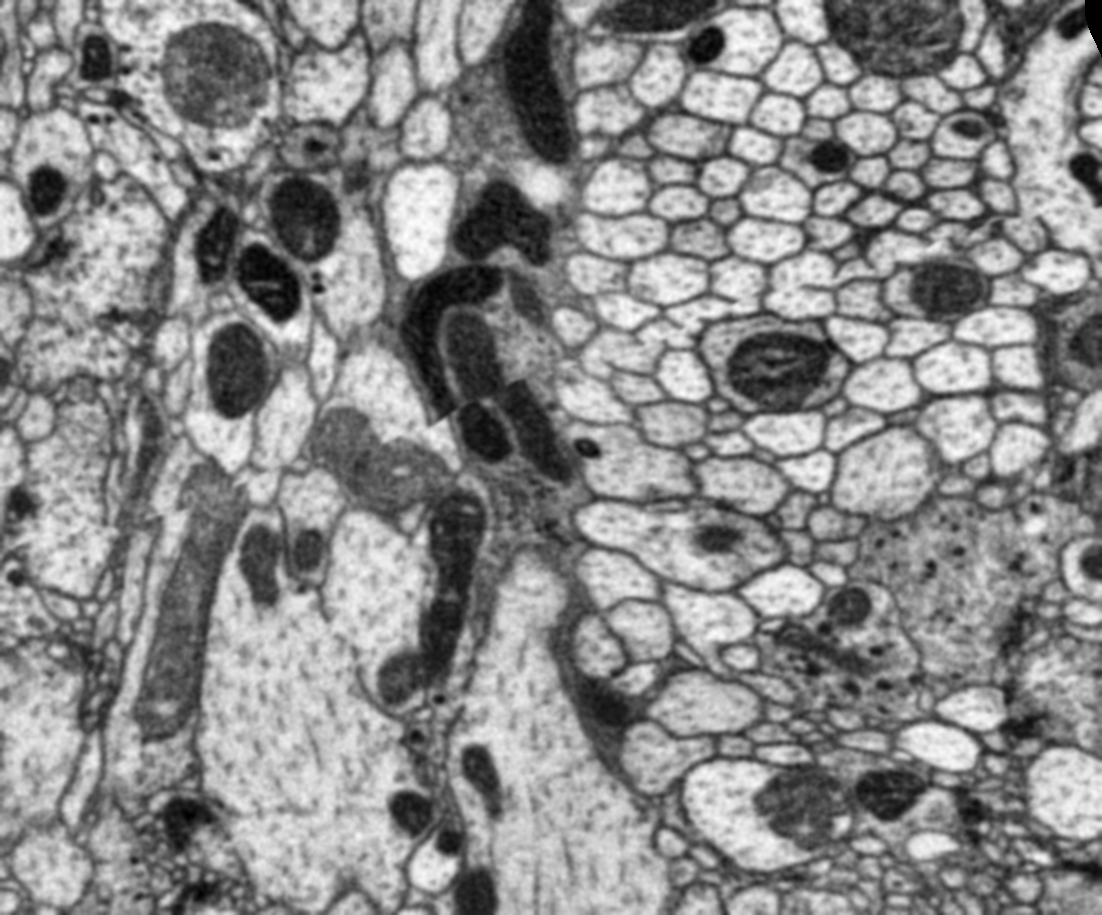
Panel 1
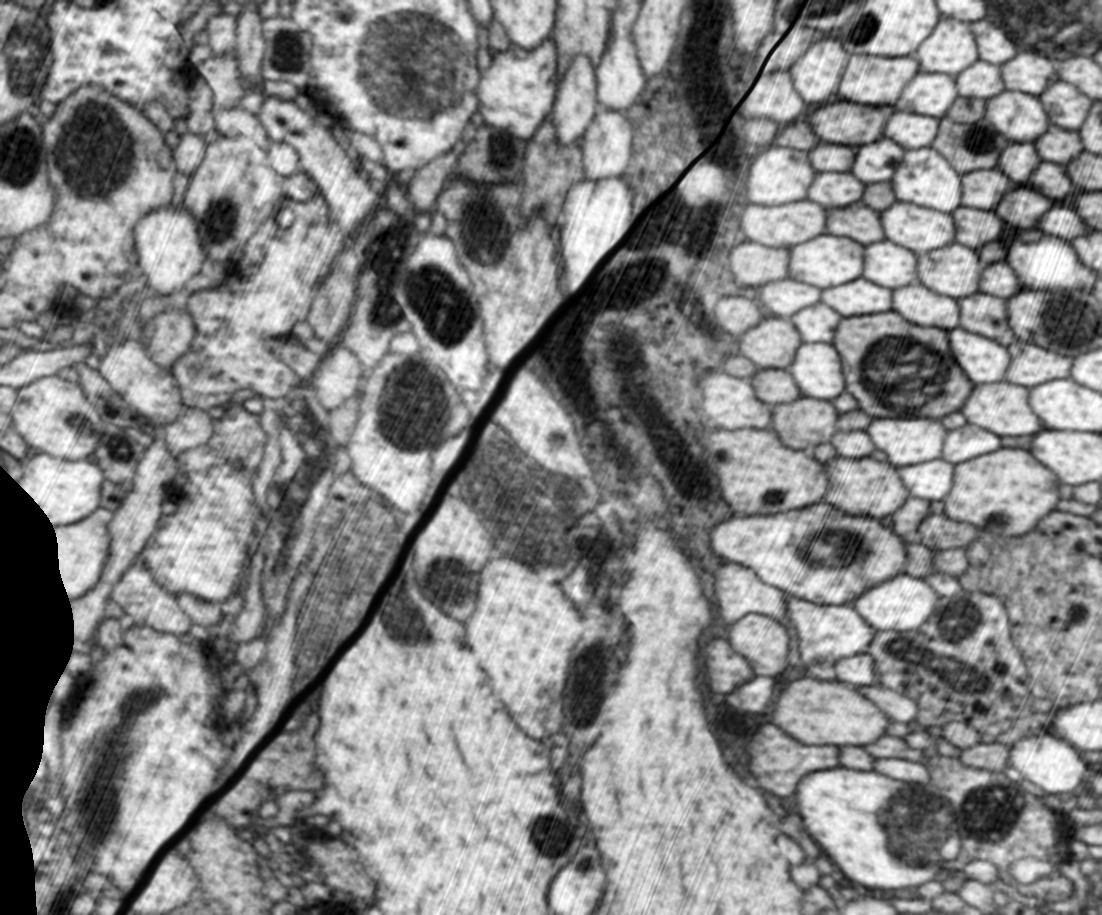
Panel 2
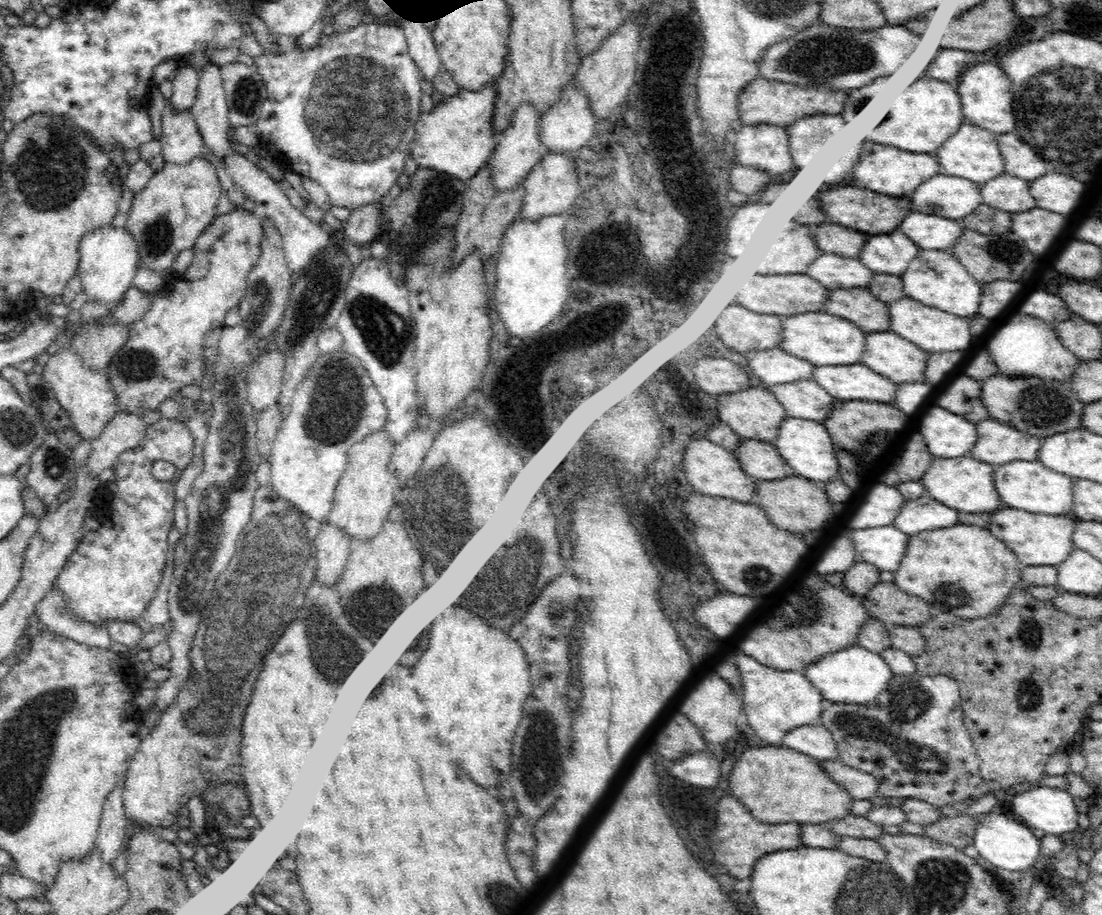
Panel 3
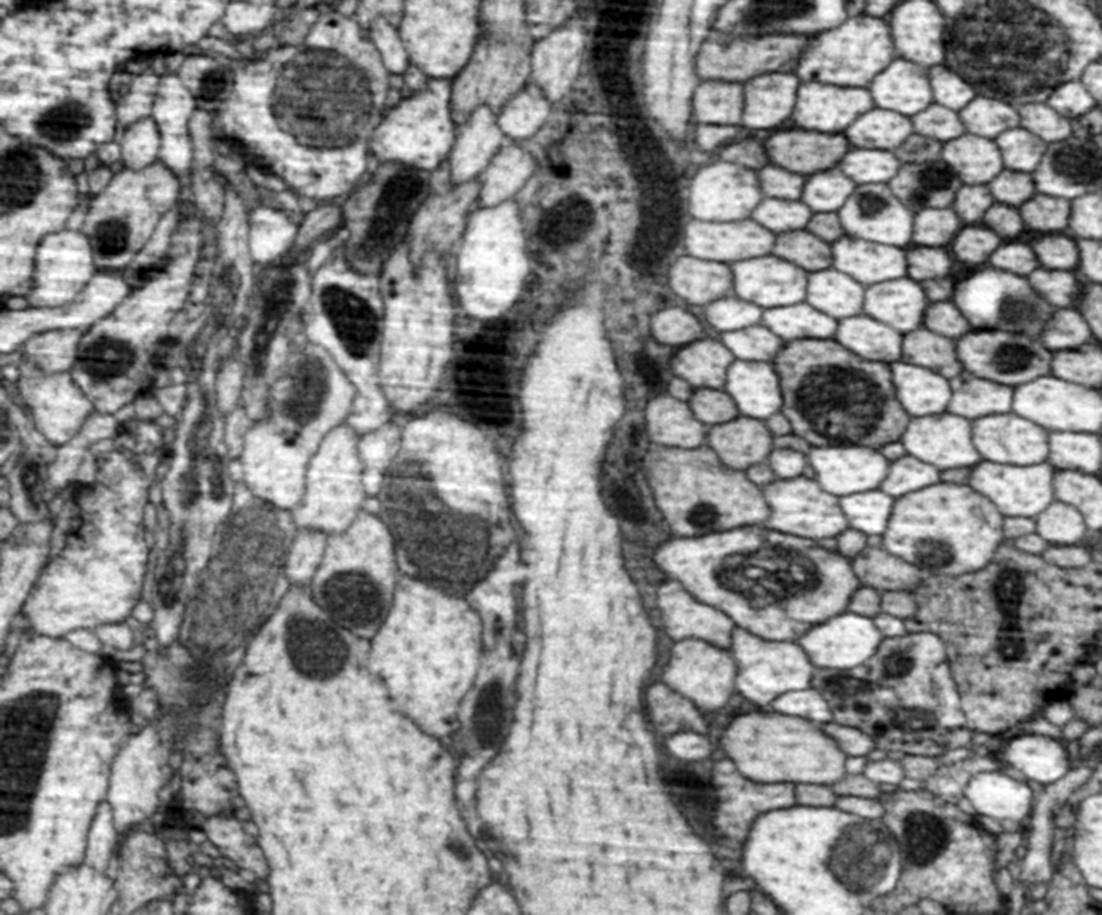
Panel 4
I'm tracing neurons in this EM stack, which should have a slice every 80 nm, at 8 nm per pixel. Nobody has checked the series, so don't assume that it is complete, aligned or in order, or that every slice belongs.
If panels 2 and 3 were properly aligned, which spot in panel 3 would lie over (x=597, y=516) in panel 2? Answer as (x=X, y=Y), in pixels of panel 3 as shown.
(x=565, y=572)

